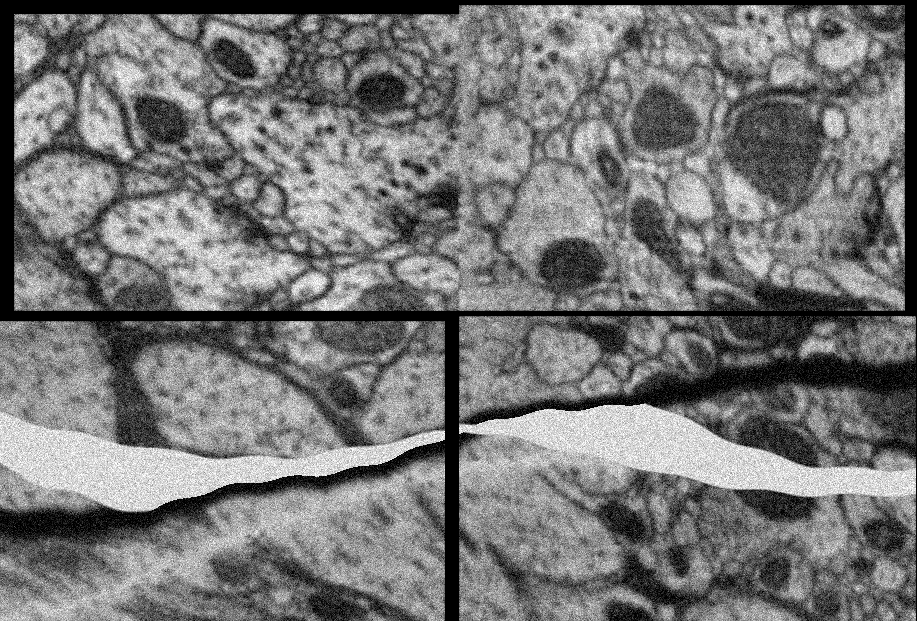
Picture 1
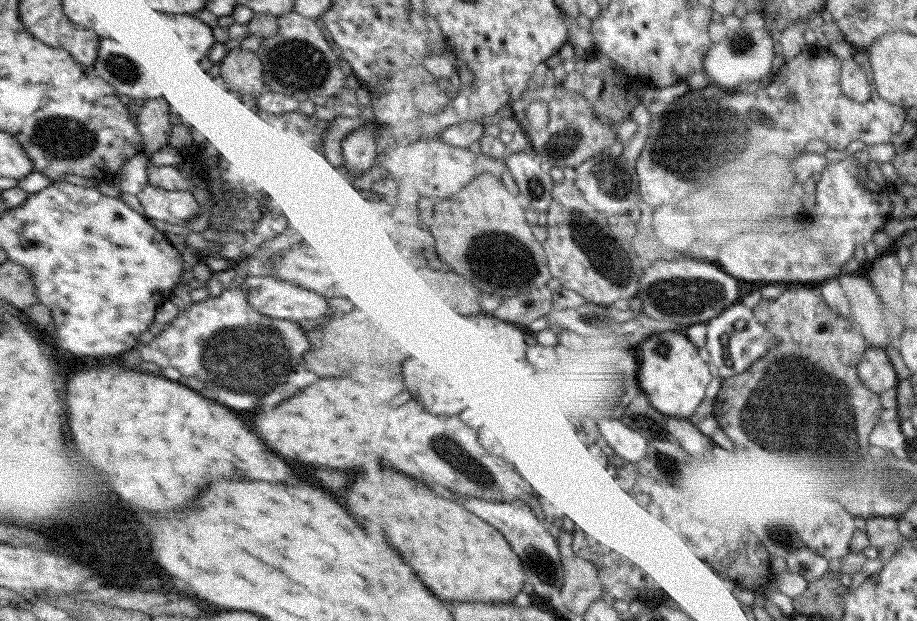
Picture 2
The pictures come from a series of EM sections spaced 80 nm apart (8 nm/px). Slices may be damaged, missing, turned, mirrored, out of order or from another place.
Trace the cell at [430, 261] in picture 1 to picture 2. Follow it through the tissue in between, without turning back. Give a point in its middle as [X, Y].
[271, 297]

